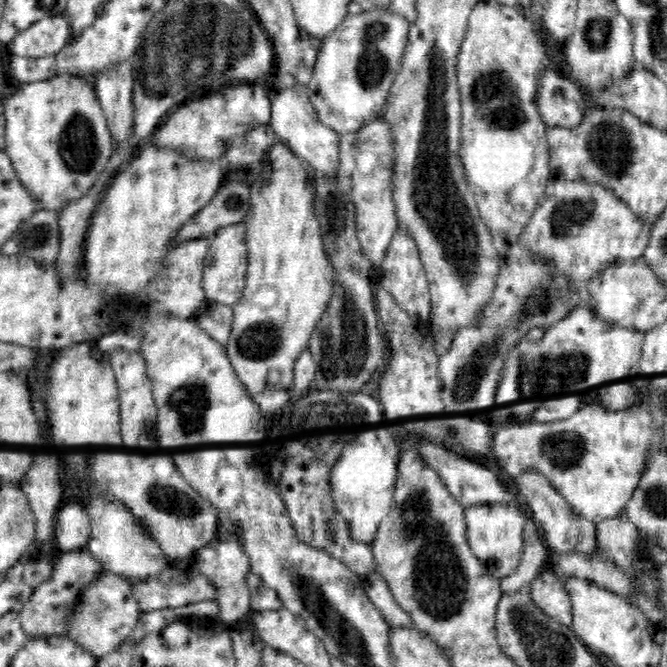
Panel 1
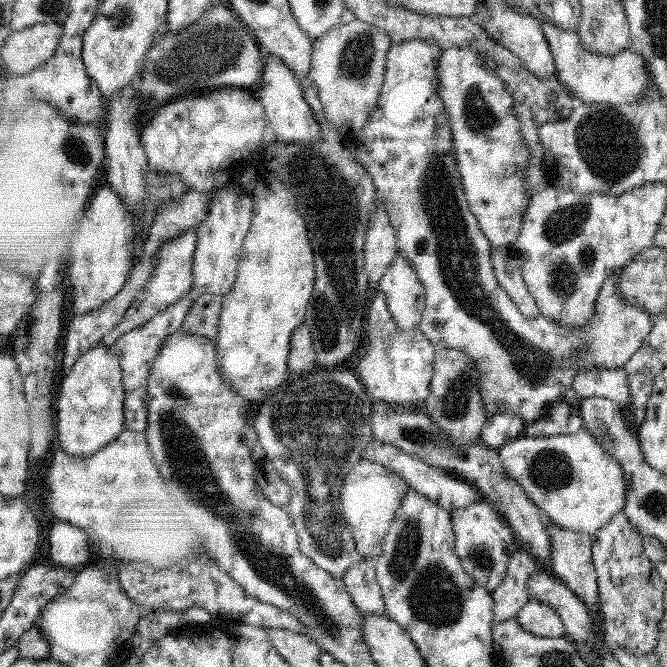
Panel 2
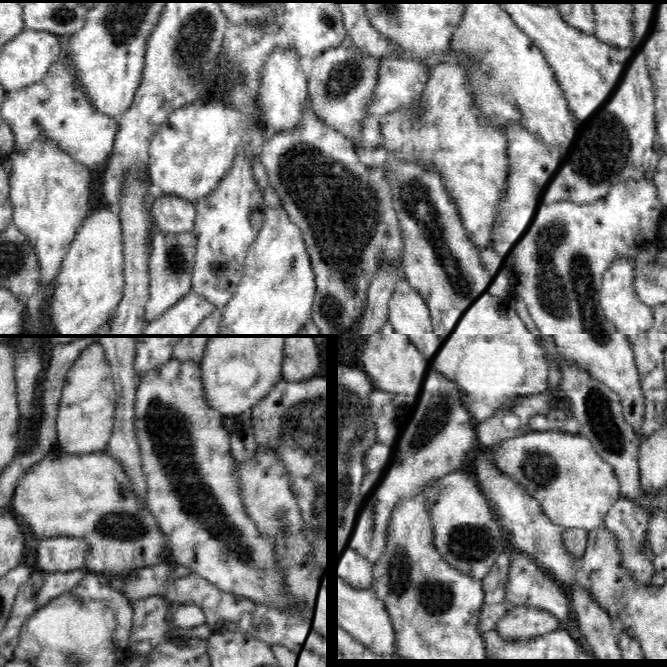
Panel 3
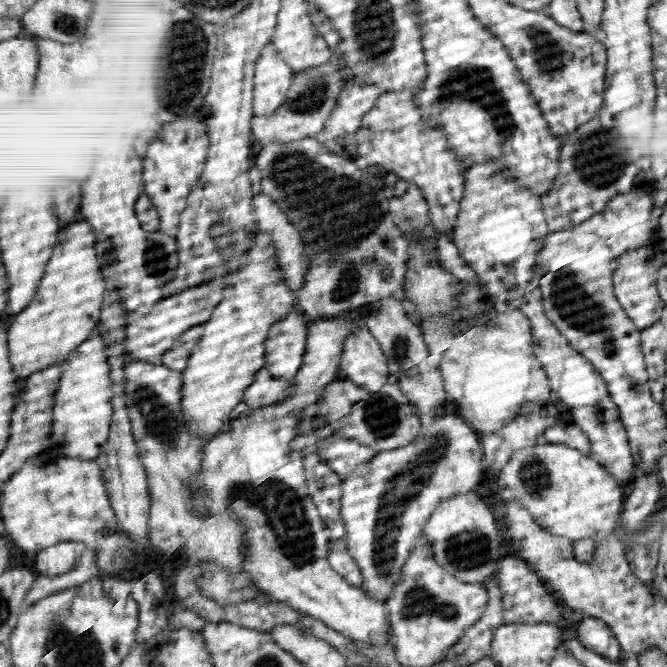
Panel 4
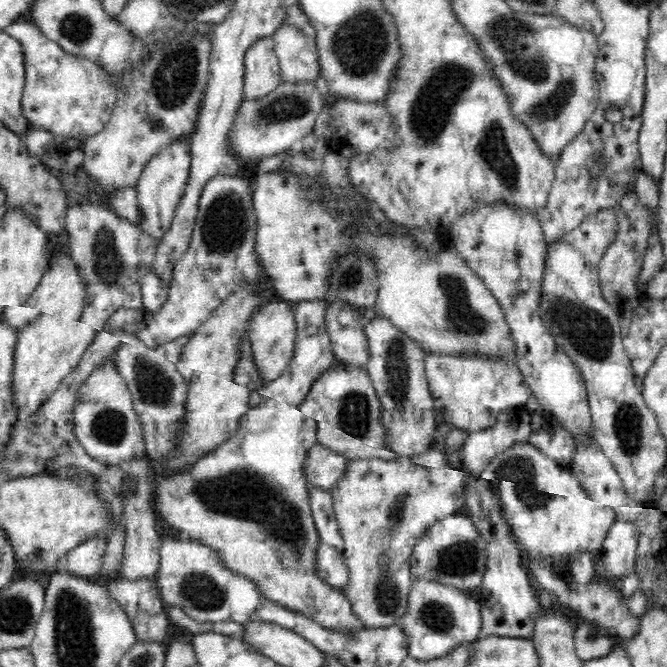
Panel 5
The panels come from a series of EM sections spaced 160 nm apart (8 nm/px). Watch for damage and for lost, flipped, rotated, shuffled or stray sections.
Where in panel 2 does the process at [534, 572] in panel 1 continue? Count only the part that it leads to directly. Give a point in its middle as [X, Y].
[510, 598]

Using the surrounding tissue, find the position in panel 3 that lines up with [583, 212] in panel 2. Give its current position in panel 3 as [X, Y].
[573, 210]

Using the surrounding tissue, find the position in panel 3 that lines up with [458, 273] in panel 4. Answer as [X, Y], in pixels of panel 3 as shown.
[473, 275]

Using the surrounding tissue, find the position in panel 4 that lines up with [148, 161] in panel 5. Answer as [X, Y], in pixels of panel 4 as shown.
[151, 169]

